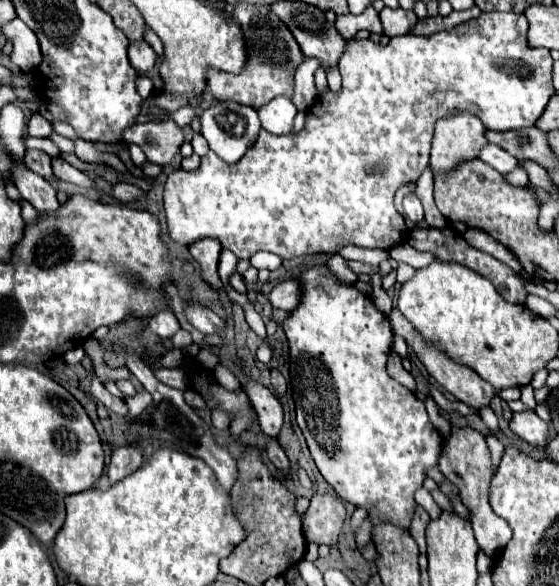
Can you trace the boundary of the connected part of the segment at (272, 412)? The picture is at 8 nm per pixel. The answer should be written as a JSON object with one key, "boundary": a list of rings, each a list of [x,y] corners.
{"boundary":[[[247,384],[245,392],[257,412],[263,434],[277,436],[283,426],[283,408],[281,408],[277,396],[261,384]]]}

